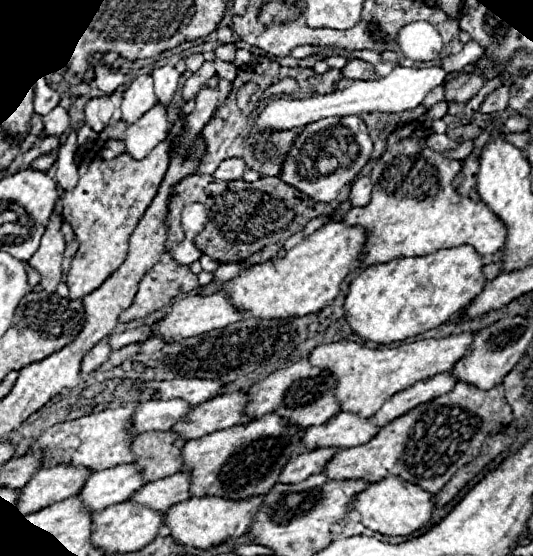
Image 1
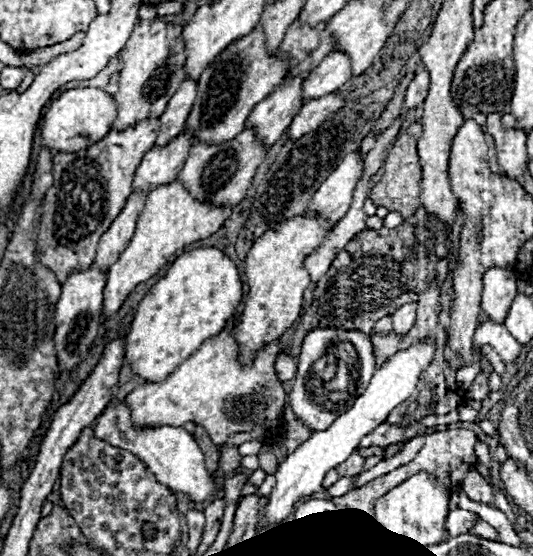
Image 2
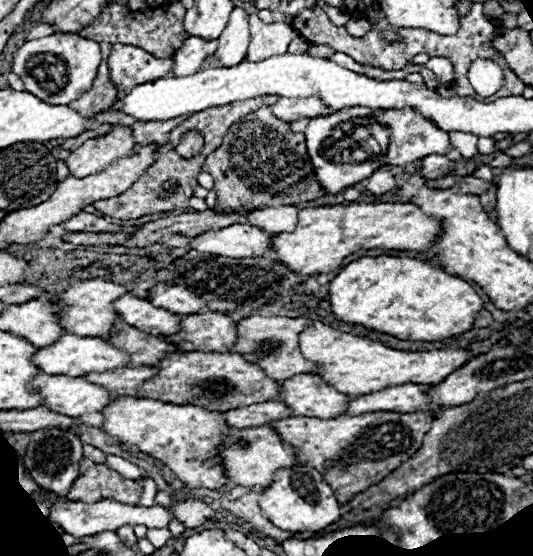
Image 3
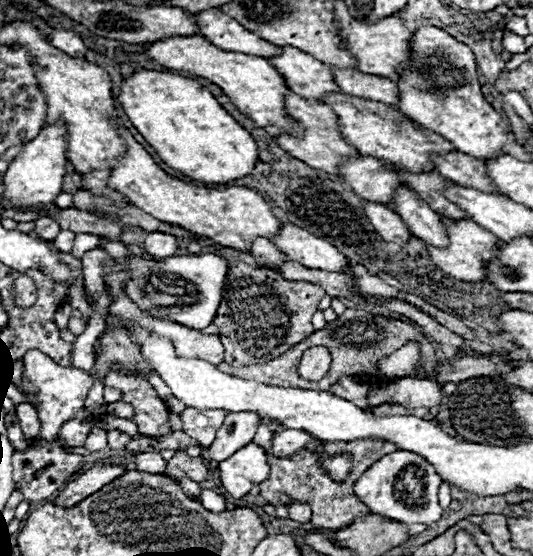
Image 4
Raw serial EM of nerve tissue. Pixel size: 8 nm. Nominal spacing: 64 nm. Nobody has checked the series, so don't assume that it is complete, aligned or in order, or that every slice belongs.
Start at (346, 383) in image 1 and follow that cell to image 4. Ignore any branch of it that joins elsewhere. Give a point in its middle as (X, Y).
(258, 90)

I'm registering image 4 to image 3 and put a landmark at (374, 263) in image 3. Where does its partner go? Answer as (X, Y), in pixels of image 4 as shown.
(204, 175)

